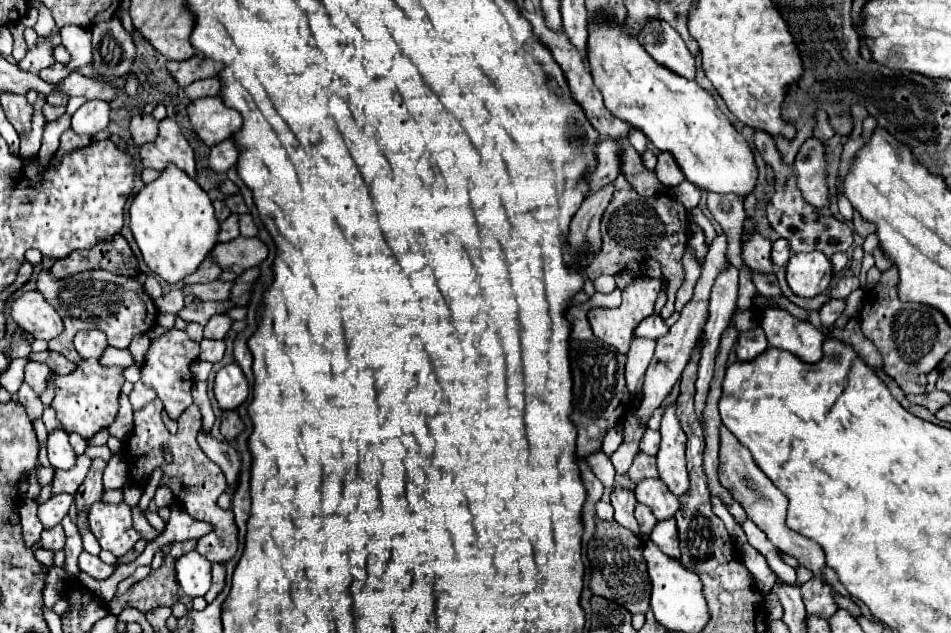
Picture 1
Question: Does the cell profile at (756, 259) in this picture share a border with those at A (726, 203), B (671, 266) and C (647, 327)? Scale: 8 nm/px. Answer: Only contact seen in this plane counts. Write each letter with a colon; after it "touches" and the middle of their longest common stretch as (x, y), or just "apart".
A: touches (740, 249)
B: apart
C: apart

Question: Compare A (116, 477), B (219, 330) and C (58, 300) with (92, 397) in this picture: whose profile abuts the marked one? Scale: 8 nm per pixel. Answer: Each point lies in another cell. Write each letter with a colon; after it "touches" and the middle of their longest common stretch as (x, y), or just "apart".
A: apart
B: apart
C: touches (87, 329)

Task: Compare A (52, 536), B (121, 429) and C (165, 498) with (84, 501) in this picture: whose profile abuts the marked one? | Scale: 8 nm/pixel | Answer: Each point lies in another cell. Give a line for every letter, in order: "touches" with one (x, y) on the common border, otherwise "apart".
A: apart
B: apart
C: apart

